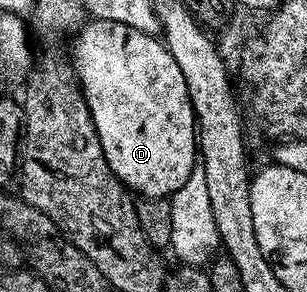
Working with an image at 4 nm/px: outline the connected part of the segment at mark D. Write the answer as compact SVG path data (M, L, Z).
M92 19L75 33L73 43L75 79L83 89L109 170L113 170L115 177L132 193L140 192L140 197L170 198L185 185L190 172L197 166L195 111L187 97L181 66L173 62L173 54L169 54L162 39L112 20Z

